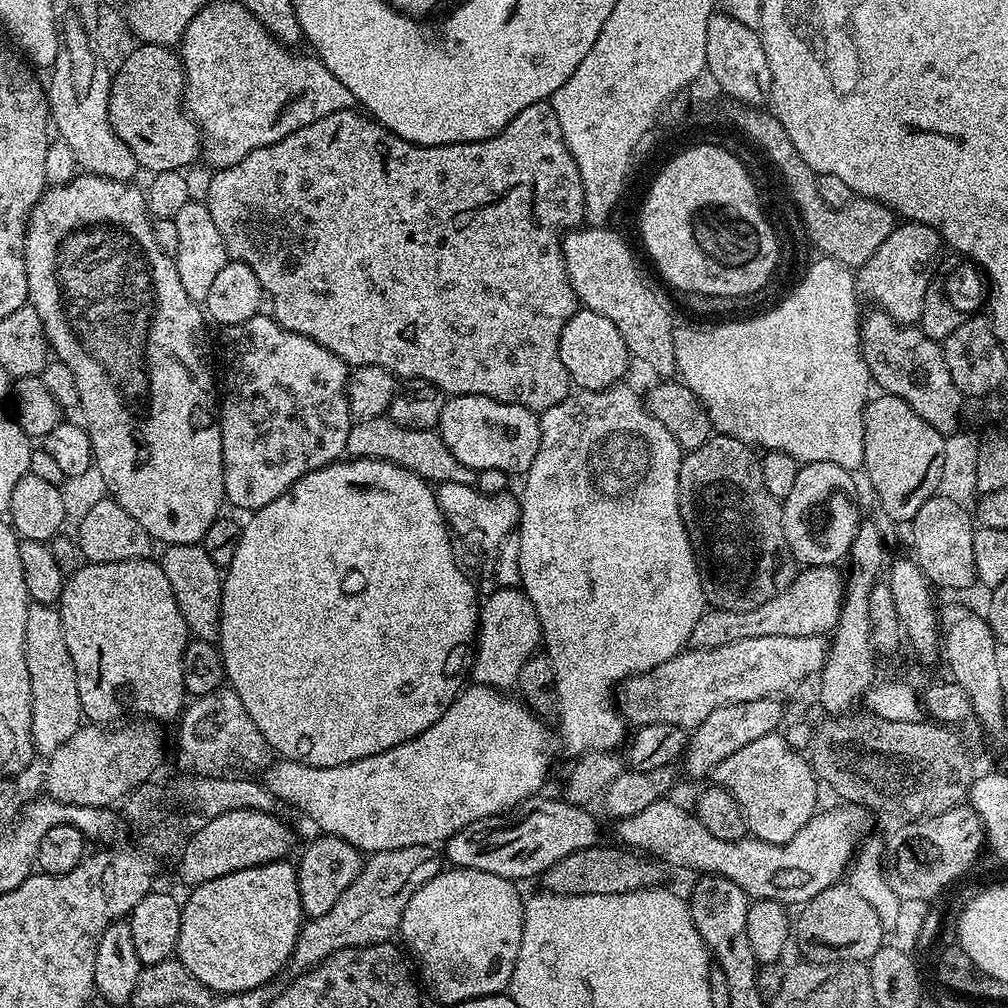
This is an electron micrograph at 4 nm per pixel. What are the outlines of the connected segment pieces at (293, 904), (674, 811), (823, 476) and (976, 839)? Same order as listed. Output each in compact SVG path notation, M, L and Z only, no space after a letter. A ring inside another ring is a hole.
M287 859L275 860L269 864L259 864L253 868L246 870L238 870L230 874L222 874L222 878L214 878L210 882L202 882L195 885L191 889L192 892L188 896L188 901L183 901L180 913L182 914L182 926L178 930L178 942L176 943L175 959L182 962L182 966L186 966L186 970L190 970L190 974L194 974L194 978L198 978L198 982L202 982L202 986L206 986L211 992L249 992L255 988L260 988L264 984L272 984L275 976L285 971L286 965L292 958L292 951L296 945L296 939L300 933L302 925L305 923L306 917L303 912L302 902L299 900L298 878L296 877L297 865L295 863L288 864Z
M665 798L654 802L654 806L646 806L646 810L639 814L619 817L615 821L616 836L621 845L647 854L665 865L689 868L695 874L730 878L730 882L742 886L749 898L778 900L785 906L803 906L849 871L857 848L866 836L869 809L851 802L840 807L844 808L817 811L810 822L790 838L790 842L771 844L755 838L714 838L714 834L702 826L695 811L688 809L687 812L672 798Z
M810 462L801 464L798 470L798 479L790 494L783 500L782 522L786 530L786 542L790 546L792 556L797 565L811 566L836 566L839 560L849 555L854 542L854 534L858 534L858 526L862 519L862 513L858 505L852 501L852 495L856 492L856 484L852 481L853 473L849 469L838 466L838 462Z
M964 802L955 804L937 816L926 816L909 823L907 827L900 845L893 852L891 849L890 867L886 872L901 900L926 896L935 901L951 880L971 870L972 863L980 856L980 848L982 852L986 844L978 814Z

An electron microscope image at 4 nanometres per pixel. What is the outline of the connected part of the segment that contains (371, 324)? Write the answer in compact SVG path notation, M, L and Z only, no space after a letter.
M545 102L526 106L526 110L522 110L522 114L515 116L497 136L492 136L489 140L466 142L465 144L415 144L396 136L389 128L384 128L376 123L363 111L347 108L338 114L326 114L326 118L318 118L318 122L314 122L310 126L302 126L302 130L282 138L276 144L246 154L246 158L242 158L242 162L229 168L213 171L211 174L213 176L212 181L208 184L206 203L210 210L210 218L214 218L214 226L218 226L218 234L222 234L224 248L231 259L246 262L246 266L250 266L250 270L254 270L254 274L258 274L258 282L262 282L265 297L270 301L270 304L272 300L271 315L286 330L302 334L306 338L318 342L318 346L326 346L326 350L338 354L338 358L342 358L344 363L349 366L382 366L393 376L403 378L405 381L425 380L430 382L449 397L489 396L498 402L531 408L533 412L539 414L545 412L550 406L558 406L558 402L562 402L570 394L568 371L566 366L562 366L562 358L560 357L560 339L566 322L578 311L578 301L570 286L570 278L564 260L563 243L564 237L569 232L581 227L585 223L586 217L584 215L582 174L578 174L578 166L566 146L566 138L562 138L562 126L558 126L558 114L554 114L551 103Z

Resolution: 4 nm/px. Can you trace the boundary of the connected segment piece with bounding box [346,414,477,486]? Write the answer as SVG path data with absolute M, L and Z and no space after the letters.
M386 414L378 418L355 421L346 437L346 453L357 460L385 460L397 464L436 486L446 482L471 485L477 483L475 470L470 466L462 466L462 462L458 462L458 458L450 454L450 446L442 442L439 431L431 428L410 430L406 426L398 426L398 422L394 422Z

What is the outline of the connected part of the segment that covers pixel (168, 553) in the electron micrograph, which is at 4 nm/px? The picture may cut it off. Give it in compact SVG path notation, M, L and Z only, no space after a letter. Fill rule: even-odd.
M203 543L169 544L163 551L158 563L170 582L170 590L174 590L178 610L182 610L182 618L186 618L189 633L198 640L219 641L224 589L222 569L210 562L210 554L206 554Z

